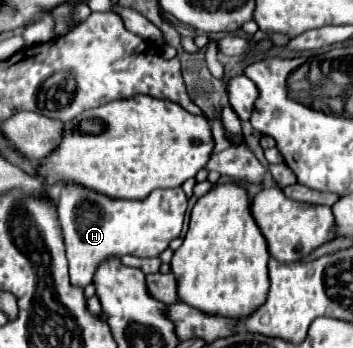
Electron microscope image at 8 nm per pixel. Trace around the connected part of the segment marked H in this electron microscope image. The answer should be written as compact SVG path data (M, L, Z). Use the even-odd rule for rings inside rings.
M67 185L61 191L57 215L67 247L71 285L87 287L99 261L107 257L159 257L159 253L167 249L169 241L179 237L185 209L187 197L181 187L157 189L143 201L115 201L111 197L103 197L101 193Z

